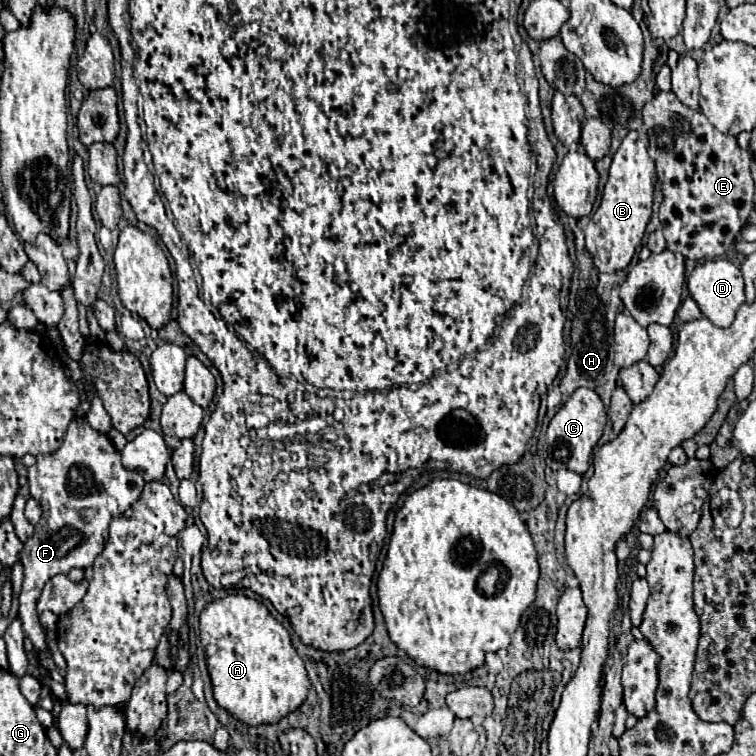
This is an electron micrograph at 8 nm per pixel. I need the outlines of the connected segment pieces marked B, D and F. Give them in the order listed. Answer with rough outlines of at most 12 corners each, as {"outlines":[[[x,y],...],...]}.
{"outlines":[[[631,130],[585,228],[599,272],[631,262],[651,218],[655,164]],[[723,258],[687,280],[703,316],[719,328],[745,304],[743,274]],[[85,418],[29,466],[43,516],[19,620],[45,652],[45,582],[89,568],[145,482]]]}

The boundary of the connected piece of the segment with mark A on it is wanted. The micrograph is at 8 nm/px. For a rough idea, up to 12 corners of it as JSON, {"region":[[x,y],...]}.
{"region":[[225,596],[199,624],[213,696],[275,724],[311,686],[261,602]]}

